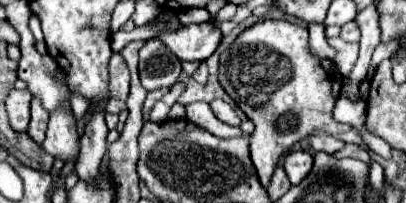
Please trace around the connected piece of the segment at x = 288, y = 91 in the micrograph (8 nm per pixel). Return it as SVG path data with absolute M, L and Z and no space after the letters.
M263 19L245 29L237 41L221 53L219 83L255 125L251 133L251 159L263 187L269 185L281 155L289 153L291 147L309 137L311 131L319 129L339 135L351 129L351 125L337 123L331 117L343 77L329 61L323 65L321 59L311 55L309 33L301 25Z

